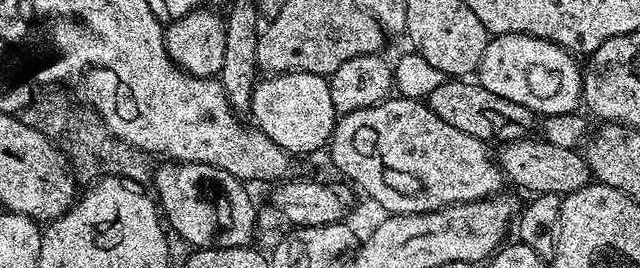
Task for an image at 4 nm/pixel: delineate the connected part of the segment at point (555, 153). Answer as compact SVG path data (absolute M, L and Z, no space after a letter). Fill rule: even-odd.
M527 138L524 140L508 140L496 152L496 163L502 169L505 179L510 180L518 188L530 192L526 194L556 194L565 196L591 183L590 168L581 151L564 146L552 146L544 138Z

